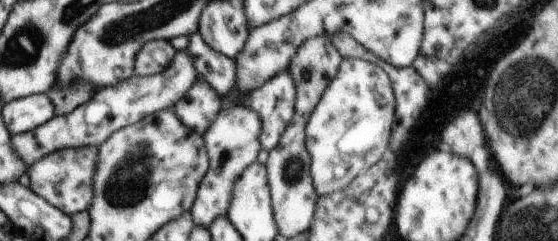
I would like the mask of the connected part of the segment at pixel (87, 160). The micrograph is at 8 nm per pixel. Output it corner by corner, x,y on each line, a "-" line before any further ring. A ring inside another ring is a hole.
68,147
67,149
56,150
55,153
44,156
42,160
32,163
32,166
26,170
29,178
29,187
40,195
46,202
64,211
67,215
82,213
90,208
94,193
95,171
98,169
99,147

